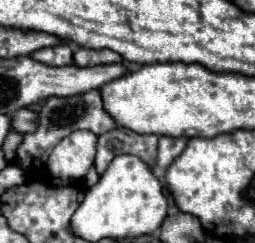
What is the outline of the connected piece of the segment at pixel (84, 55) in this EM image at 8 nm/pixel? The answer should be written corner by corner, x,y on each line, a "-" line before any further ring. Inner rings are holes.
78,47
74,53
74,63
80,67
92,67
92,65
104,65
104,63
122,63
122,57
110,49
94,51
86,47

